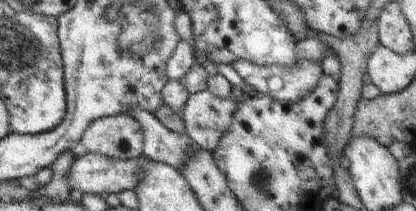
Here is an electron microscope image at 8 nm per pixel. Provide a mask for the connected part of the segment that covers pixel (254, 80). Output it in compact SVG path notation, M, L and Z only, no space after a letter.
M238 59L233 60L229 65L253 90L261 92L272 100L279 100L281 104L293 104L307 98L317 88L317 82L324 74L320 64L320 60L299 59L299 62L293 64L291 68L285 68L285 66L260 66Z

